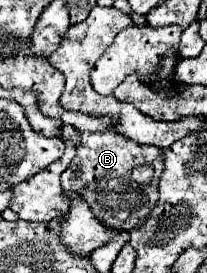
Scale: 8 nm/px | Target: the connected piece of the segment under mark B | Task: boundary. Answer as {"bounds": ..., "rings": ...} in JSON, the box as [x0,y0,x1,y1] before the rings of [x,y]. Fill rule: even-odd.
{"bounds":[61,126,165,230],"rings":[[[71,126],[61,128],[63,140],[73,140],[77,144],[77,154],[69,168],[61,174],[61,186],[65,192],[79,194],[97,220],[113,218],[113,224],[107,224],[117,230],[139,228],[159,200],[159,178],[163,172],[165,152],[155,146],[145,146],[135,140],[129,140],[117,132],[77,132]],[[153,166],[153,182],[149,186],[139,186],[129,178],[131,168]]]}

